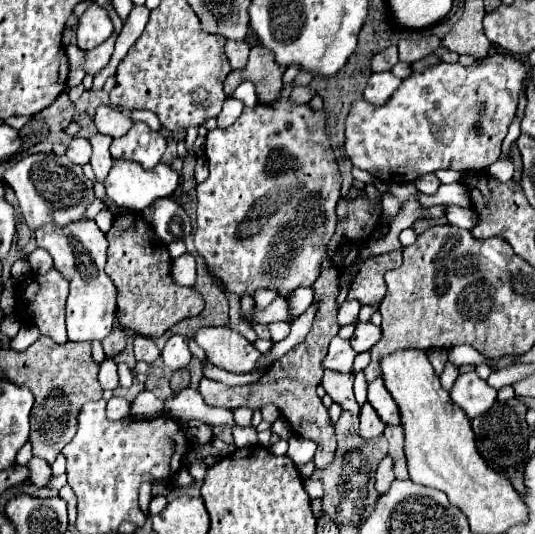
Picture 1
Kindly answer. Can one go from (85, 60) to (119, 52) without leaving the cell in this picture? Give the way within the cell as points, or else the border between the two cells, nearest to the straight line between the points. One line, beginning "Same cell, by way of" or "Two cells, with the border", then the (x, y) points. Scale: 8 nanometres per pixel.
Two cells, with the border (95, 76), (108, 66), (108, 63), (112, 58), (118, 34)

